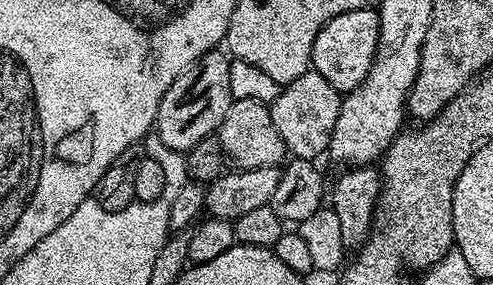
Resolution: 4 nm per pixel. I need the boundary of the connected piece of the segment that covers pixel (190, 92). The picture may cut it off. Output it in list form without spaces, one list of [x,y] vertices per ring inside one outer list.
[[[221,49],[209,50],[187,70],[183,70],[172,88],[164,92],[158,109],[156,133],[169,148],[181,152],[190,151],[194,145],[218,131],[224,116],[228,116],[232,101],[228,88],[230,64],[231,59]]]

